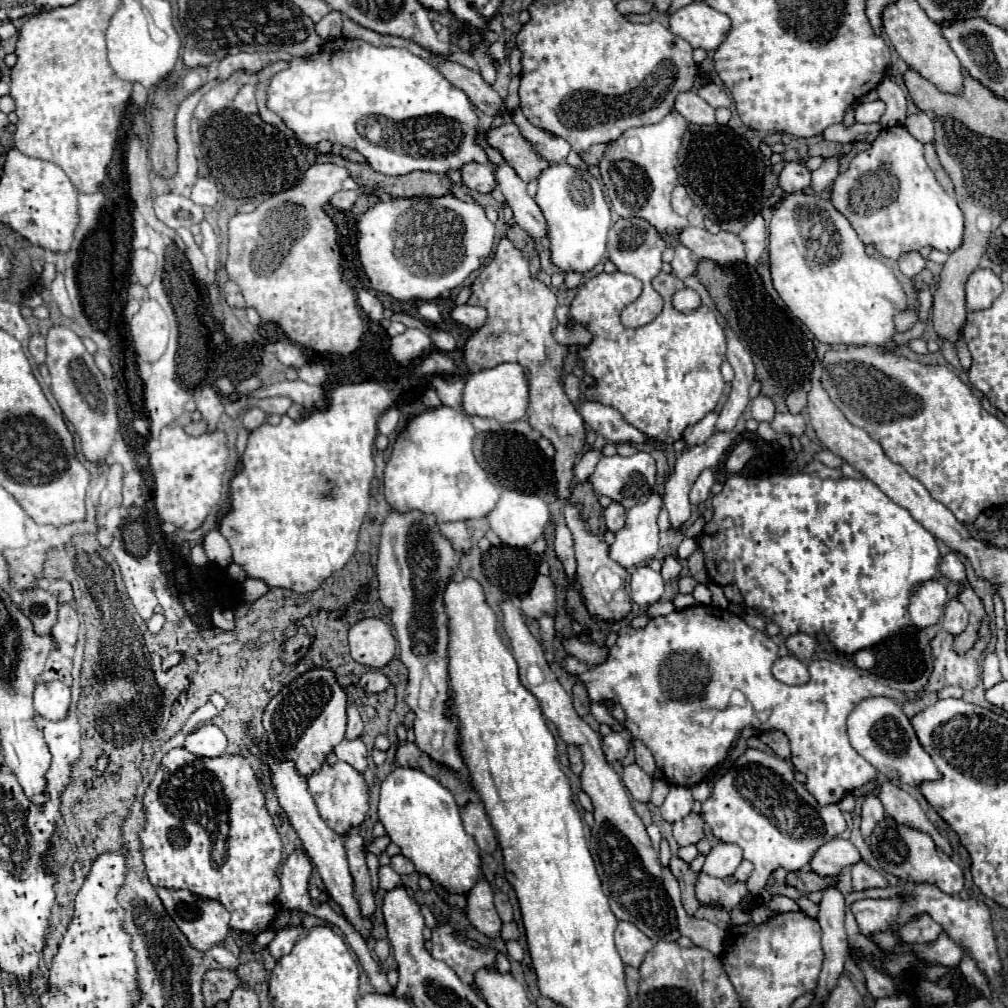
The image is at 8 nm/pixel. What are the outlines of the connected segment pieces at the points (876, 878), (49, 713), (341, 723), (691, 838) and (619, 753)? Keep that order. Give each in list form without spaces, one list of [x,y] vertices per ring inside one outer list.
[[[856,863],[852,867],[852,885],[854,885],[854,891],[864,891],[872,887],[886,887],[888,881],[884,879],[882,873],[874,871],[870,865]]]
[[[62,681],[38,683],[34,691],[34,709],[50,721],[62,721],[68,717],[70,697],[70,687]]]
[[[308,669],[288,683],[264,709],[262,725],[266,731],[268,753],[278,761],[292,761],[302,777],[316,773],[324,759],[344,739],[348,697],[332,669]]]
[[[690,813],[674,823],[674,839],[678,845],[698,843],[704,837],[704,819],[698,813]]]
[[[612,731],[602,739],[602,751],[604,751],[604,757],[608,763],[622,761],[628,753],[628,747],[630,747],[630,741],[622,733]]]

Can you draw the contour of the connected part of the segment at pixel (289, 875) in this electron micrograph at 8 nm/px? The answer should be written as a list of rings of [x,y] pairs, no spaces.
[[[296,849],[294,853],[288,855],[282,867],[282,875],[280,875],[282,891],[278,895],[278,901],[282,907],[300,909],[306,913],[314,911],[310,903],[310,895],[308,895],[310,873],[312,873],[312,865],[302,849]]]

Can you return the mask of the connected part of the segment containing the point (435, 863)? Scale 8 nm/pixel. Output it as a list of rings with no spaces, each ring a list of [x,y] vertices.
[[[396,767],[380,787],[378,815],[392,843],[396,843],[402,855],[414,863],[416,871],[430,877],[448,893],[468,895],[482,877],[480,849],[464,831],[460,807],[452,793],[434,777],[428,777],[418,769]]]

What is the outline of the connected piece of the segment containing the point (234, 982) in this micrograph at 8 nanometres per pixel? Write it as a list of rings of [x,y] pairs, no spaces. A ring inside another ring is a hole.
[[[208,971],[204,975],[204,1001],[206,1007],[214,1007],[218,1001],[228,1001],[230,993],[242,985],[236,971]]]

